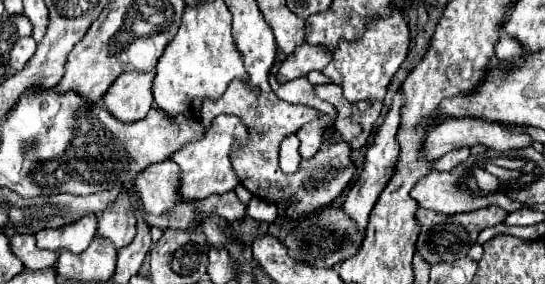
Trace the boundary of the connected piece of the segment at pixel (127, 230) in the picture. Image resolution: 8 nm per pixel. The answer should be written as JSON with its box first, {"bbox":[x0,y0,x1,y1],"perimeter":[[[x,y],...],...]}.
{"bbox":[98,200,136,248],"perimeter":[[[116,200],[116,208],[108,208],[98,218],[98,236],[108,238],[116,248],[124,248],[134,240],[136,216],[128,208],[128,200]]]}

